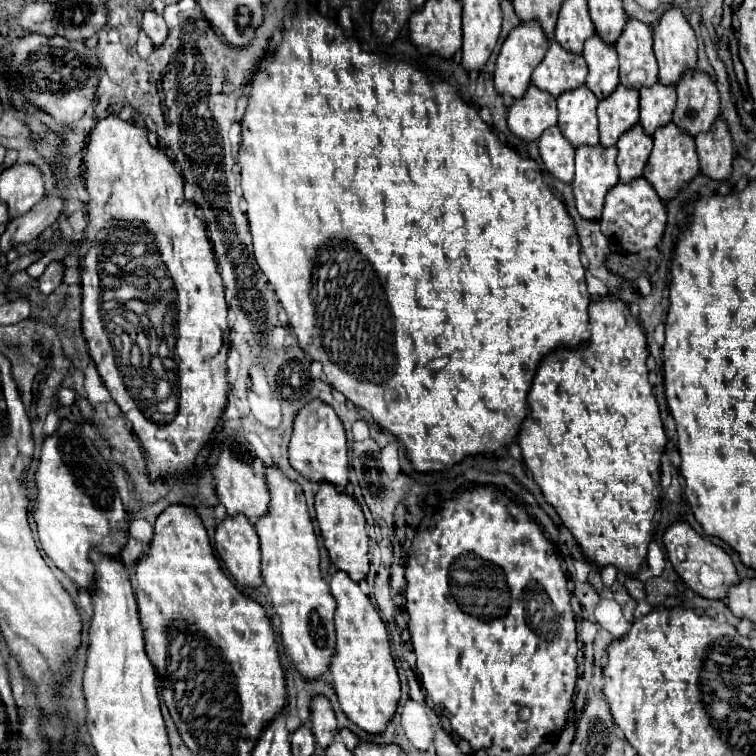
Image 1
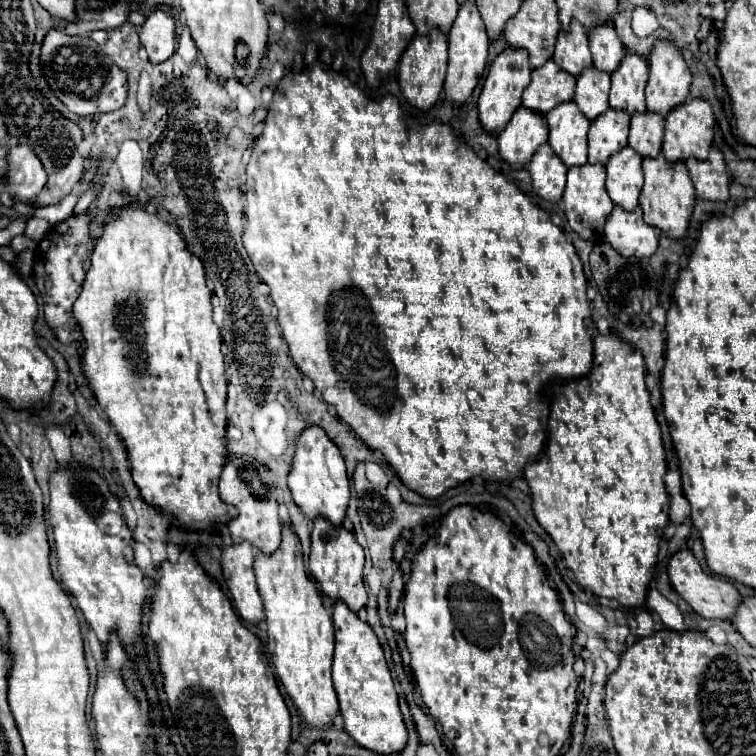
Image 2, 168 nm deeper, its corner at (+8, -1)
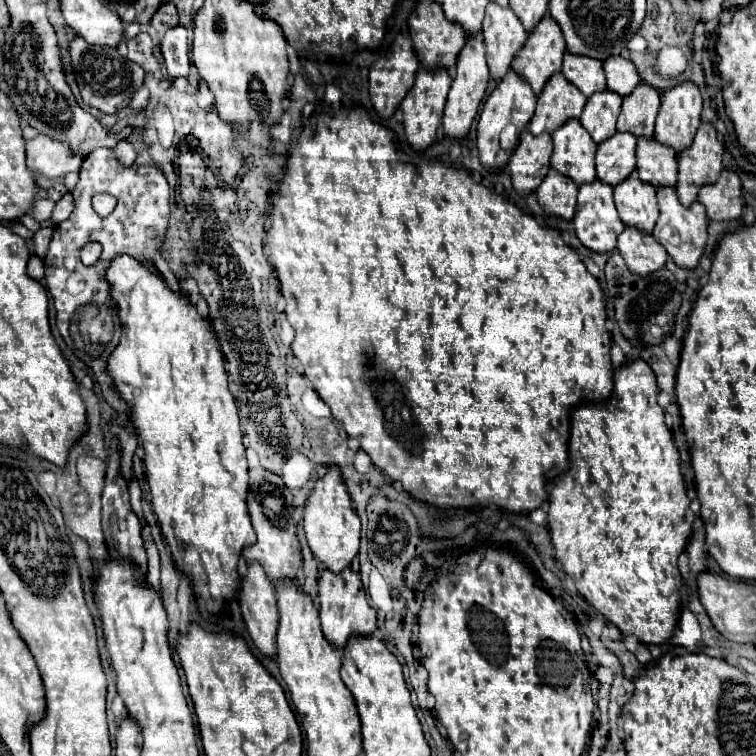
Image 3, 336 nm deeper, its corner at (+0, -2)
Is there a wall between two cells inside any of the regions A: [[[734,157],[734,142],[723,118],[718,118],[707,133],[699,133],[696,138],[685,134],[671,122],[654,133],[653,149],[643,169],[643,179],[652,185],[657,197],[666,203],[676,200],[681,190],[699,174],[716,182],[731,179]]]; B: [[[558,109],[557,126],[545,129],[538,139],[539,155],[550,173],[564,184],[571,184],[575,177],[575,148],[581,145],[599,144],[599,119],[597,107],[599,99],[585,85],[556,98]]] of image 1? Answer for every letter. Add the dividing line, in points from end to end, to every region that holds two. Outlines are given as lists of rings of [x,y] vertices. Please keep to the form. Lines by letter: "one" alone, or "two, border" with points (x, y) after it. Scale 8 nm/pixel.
A: two, border (695, 138), (694, 143), (699, 173)
B: two, border (558, 126), (561, 134), (575, 147)

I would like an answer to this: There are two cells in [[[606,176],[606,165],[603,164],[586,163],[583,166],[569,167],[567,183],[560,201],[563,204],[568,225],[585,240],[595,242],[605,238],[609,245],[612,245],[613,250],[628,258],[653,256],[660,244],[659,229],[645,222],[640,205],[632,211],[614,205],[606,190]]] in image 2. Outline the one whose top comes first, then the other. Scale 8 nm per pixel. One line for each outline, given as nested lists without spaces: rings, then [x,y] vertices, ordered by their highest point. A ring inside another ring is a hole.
[[[586,163],[583,166],[571,166],[567,173],[567,183],[560,202],[563,204],[568,225],[585,240],[595,242],[604,238],[606,217],[615,206],[606,190],[606,176],[606,165],[603,164]]]
[[[615,205],[606,217],[603,237],[613,250],[630,258],[649,258],[657,252],[660,231],[647,224],[640,205],[628,211]]]

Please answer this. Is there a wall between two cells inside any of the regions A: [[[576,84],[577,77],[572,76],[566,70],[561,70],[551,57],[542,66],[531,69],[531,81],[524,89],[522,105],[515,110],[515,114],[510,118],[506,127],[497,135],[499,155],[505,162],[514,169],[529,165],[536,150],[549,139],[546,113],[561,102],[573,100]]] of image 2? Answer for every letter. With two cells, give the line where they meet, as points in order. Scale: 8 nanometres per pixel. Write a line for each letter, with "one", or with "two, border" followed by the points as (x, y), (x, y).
A: two, border (522, 105), (533, 109), (544, 115)

